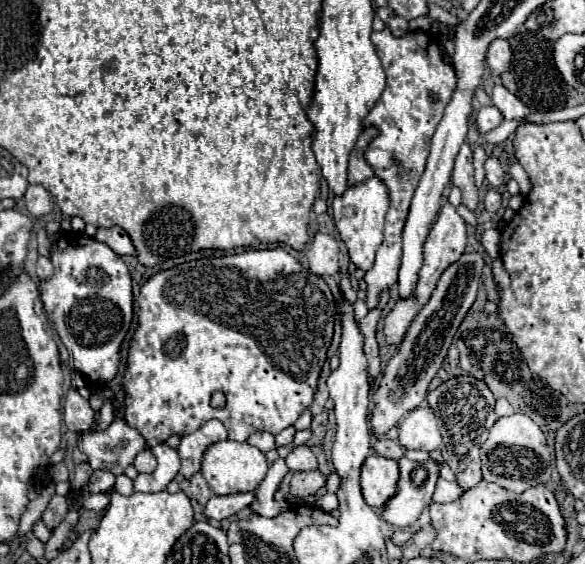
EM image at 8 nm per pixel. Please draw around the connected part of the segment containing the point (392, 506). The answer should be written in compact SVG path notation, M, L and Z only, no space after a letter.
M407 457L399 459L399 489L395 497L387 499L387 505L383 505L379 513L381 519L385 519L387 523L395 523L395 527L399 529L409 527L419 519L423 507L429 505L437 483L439 463L435 461L421 463L421 467L427 471L427 479L423 485L415 485L411 479L411 473L415 471L415 467L419 467L419 463L409 461Z

